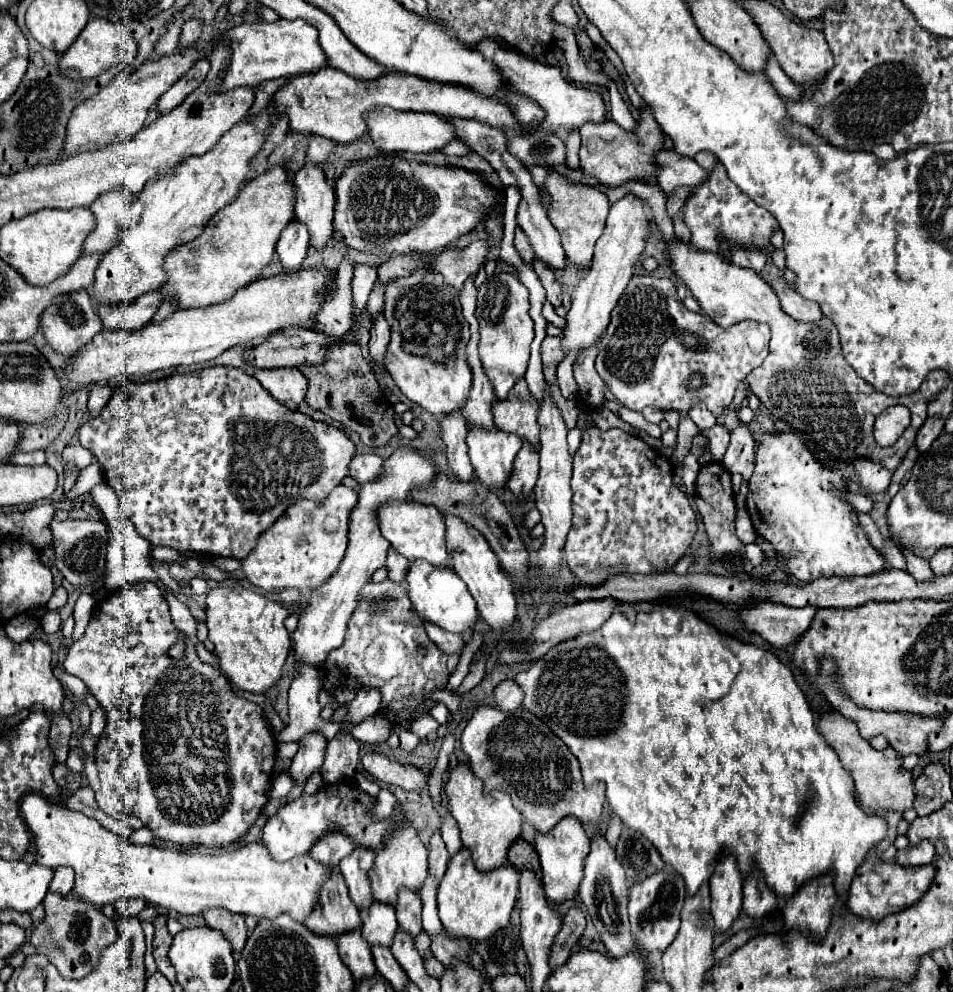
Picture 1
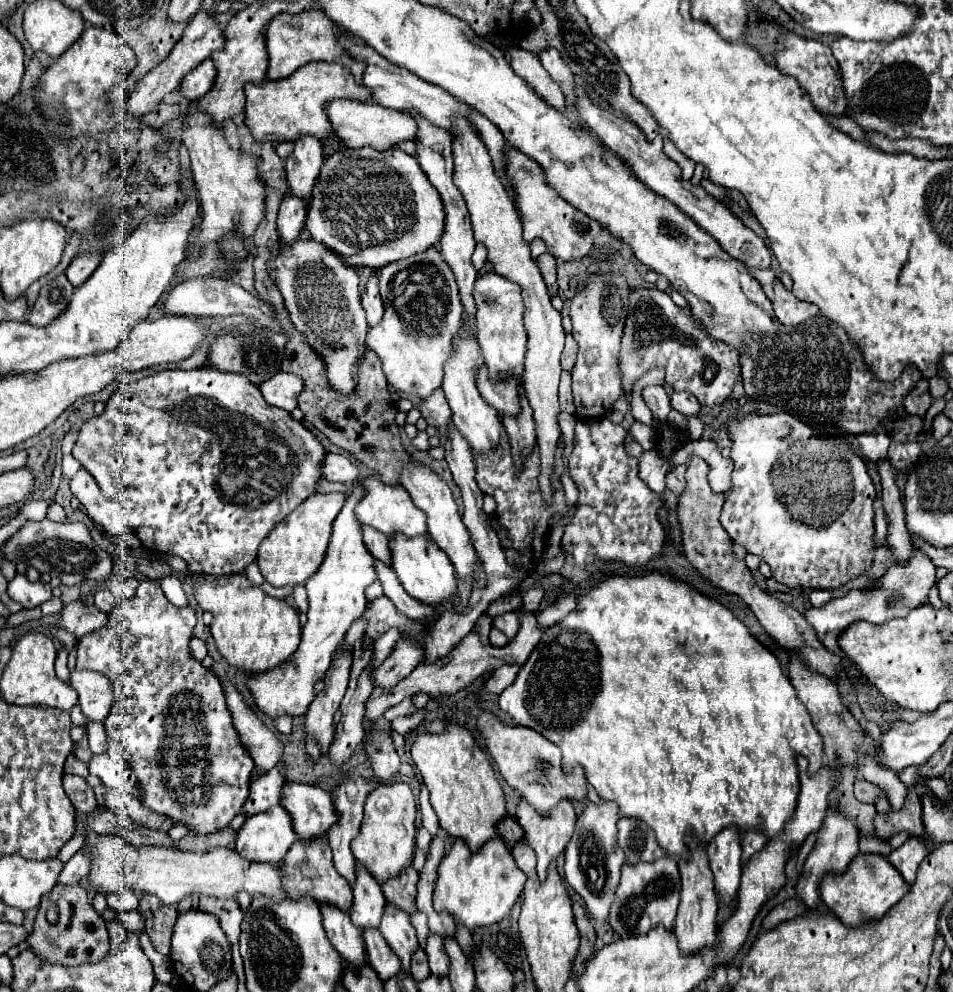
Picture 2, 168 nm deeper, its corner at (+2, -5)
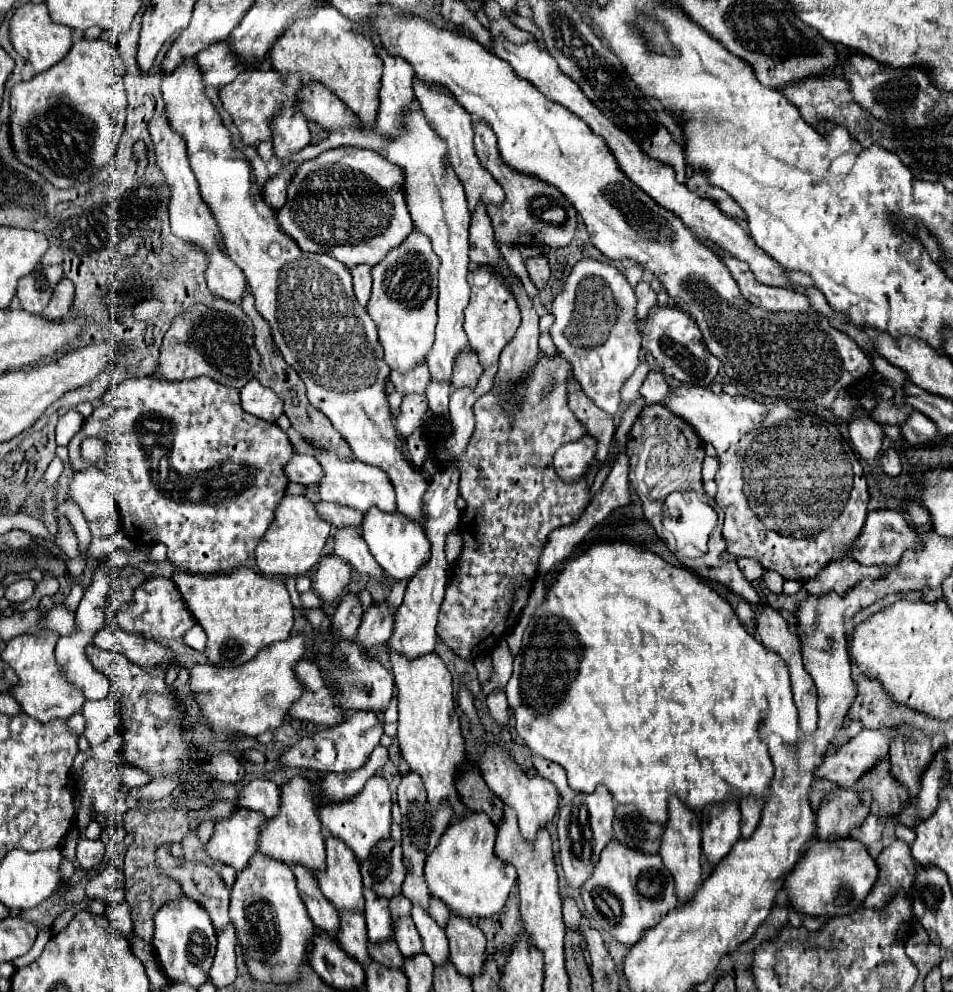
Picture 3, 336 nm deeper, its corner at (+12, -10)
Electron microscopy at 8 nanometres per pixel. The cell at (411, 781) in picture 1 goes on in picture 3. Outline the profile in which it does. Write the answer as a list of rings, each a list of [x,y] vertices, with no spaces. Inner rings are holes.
[[[353,711],[353,713],[349,713],[349,717],[345,717],[345,721],[341,725],[335,725],[333,729],[315,731],[313,735],[307,735],[307,737],[299,739],[297,743],[293,743],[291,747],[287,747],[281,753],[279,763],[283,767],[319,769],[323,773],[359,769],[367,761],[367,757],[375,749],[375,745],[379,743],[381,735],[383,735],[383,725],[379,723],[377,713]]]

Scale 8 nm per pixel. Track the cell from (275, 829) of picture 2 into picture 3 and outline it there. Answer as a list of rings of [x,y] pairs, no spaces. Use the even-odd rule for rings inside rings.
[[[237,809],[231,817],[215,821],[215,829],[205,849],[213,861],[243,869],[257,851],[257,833],[265,815],[249,809]]]

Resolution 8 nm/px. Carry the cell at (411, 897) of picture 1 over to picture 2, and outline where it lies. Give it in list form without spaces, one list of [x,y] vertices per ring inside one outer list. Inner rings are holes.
[[[409,866],[403,876],[395,876],[391,880],[387,880],[387,884],[383,882],[383,894],[387,898],[387,902],[395,904],[395,908],[407,912],[407,914],[415,914],[417,906],[415,906],[415,896],[417,896],[417,880],[419,874],[415,872],[413,866]]]

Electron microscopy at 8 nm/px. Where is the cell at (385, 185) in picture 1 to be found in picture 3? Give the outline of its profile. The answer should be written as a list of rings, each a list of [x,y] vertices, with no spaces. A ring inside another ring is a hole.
[[[339,147],[301,163],[287,189],[287,203],[277,211],[277,223],[303,251],[327,253],[353,269],[359,263],[377,265],[413,231],[403,195],[403,173],[371,149]]]

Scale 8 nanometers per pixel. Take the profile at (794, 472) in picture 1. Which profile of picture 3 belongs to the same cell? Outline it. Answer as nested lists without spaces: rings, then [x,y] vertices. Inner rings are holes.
[[[679,385],[673,389],[673,397],[669,397],[669,405],[665,405],[667,409],[671,409],[675,415],[679,415],[683,421],[689,421],[689,425],[693,425],[693,429],[697,431],[697,435],[705,441],[711,443],[717,451],[721,469],[715,475],[717,481],[717,495],[715,501],[717,505],[723,509],[725,515],[725,523],[723,523],[723,537],[727,541],[727,551],[735,557],[755,557],[765,569],[777,571],[783,579],[795,579],[795,581],[809,581],[813,579],[821,569],[825,569],[825,565],[833,559],[845,559],[843,549],[849,547],[861,533],[861,527],[865,523],[867,517],[867,505],[869,505],[869,491],[867,491],[867,481],[863,475],[863,467],[859,463],[859,459],[855,457],[855,451],[837,451],[837,431],[825,431],[825,413],[819,413],[817,417],[813,417],[813,409],[811,409],[811,417],[809,417],[809,407],[805,405],[789,405],[785,401],[775,401],[773,403],[773,411],[767,413],[767,405],[761,405],[749,397],[731,397],[725,391],[721,393],[713,393],[711,389],[705,387],[697,387],[697,385]]]

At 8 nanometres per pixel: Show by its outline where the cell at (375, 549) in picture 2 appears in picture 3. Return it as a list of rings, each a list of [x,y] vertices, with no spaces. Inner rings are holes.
[[[317,501],[315,509],[321,515],[321,519],[329,521],[333,527],[343,527],[343,525],[361,527],[361,521],[363,521],[363,513],[357,513],[357,509],[345,509],[345,505]]]

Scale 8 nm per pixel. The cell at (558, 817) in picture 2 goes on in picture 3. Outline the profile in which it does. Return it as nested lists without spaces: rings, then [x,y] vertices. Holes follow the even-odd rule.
[[[493,745],[483,751],[483,755],[479,757],[479,769],[481,769],[481,775],[485,779],[485,783],[489,785],[489,789],[501,797],[503,803],[511,805],[517,813],[517,819],[519,819],[519,829],[523,833],[523,837],[527,841],[533,841],[535,835],[537,835],[537,829],[539,825],[545,825],[553,819],[557,807],[559,807],[559,793],[555,789],[555,785],[549,781],[549,779],[543,779],[541,775],[533,775],[529,777],[521,767],[519,763],[513,761],[513,757],[503,751],[501,747]]]

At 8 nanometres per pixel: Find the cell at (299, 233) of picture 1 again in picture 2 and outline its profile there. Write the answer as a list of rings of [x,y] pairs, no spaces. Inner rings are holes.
[[[287,192],[277,216],[277,230],[283,244],[293,244],[295,240],[301,238],[301,232],[305,228],[305,216],[307,216],[305,204],[297,196]]]

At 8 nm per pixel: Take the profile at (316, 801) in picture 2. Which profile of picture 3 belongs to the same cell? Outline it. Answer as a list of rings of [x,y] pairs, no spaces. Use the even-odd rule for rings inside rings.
[[[253,779],[237,793],[239,807],[261,811],[267,819],[273,819],[279,813],[279,799],[279,785],[267,779]]]

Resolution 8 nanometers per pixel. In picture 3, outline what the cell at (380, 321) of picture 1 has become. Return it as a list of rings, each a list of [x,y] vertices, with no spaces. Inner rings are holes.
[[[357,265],[351,271],[353,275],[353,285],[355,285],[355,295],[361,305],[367,305],[369,295],[371,295],[371,267],[369,265]]]

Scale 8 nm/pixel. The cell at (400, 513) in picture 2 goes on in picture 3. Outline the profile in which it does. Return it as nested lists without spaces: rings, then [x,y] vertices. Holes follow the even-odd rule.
[[[315,447],[313,457],[323,467],[323,477],[317,483],[319,495],[321,495],[323,501],[335,501],[339,505],[347,505],[347,507],[353,507],[353,509],[363,511],[363,513],[371,505],[377,505],[383,511],[397,509],[397,503],[395,503],[395,497],[393,497],[393,485],[391,485],[389,477],[385,477],[385,471],[381,471],[373,465],[365,465],[363,461],[357,461],[355,457],[353,459],[341,459],[333,451],[319,449],[319,447]]]

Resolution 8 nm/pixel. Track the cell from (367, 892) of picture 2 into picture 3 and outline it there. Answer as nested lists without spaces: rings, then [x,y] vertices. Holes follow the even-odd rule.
[[[331,833],[325,837],[327,861],[325,869],[317,873],[323,895],[339,909],[363,911],[363,879],[359,873],[359,861],[343,841],[337,841]]]

